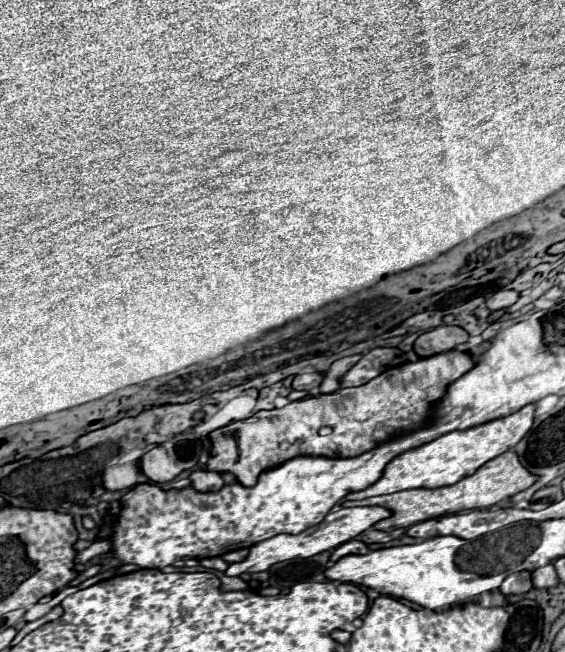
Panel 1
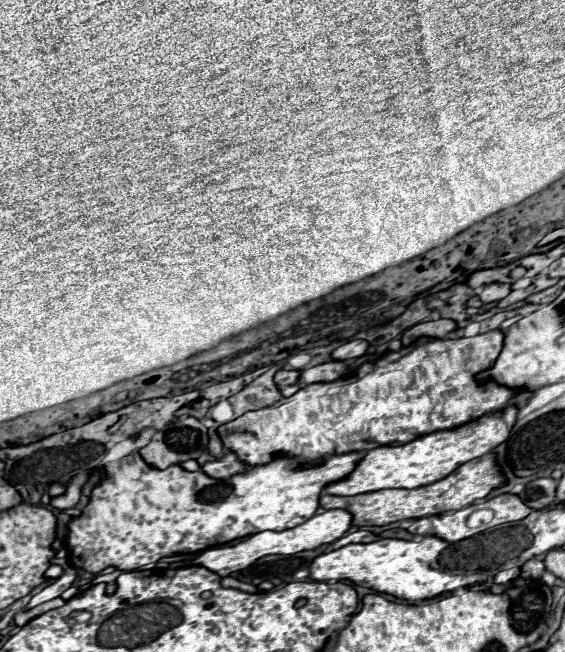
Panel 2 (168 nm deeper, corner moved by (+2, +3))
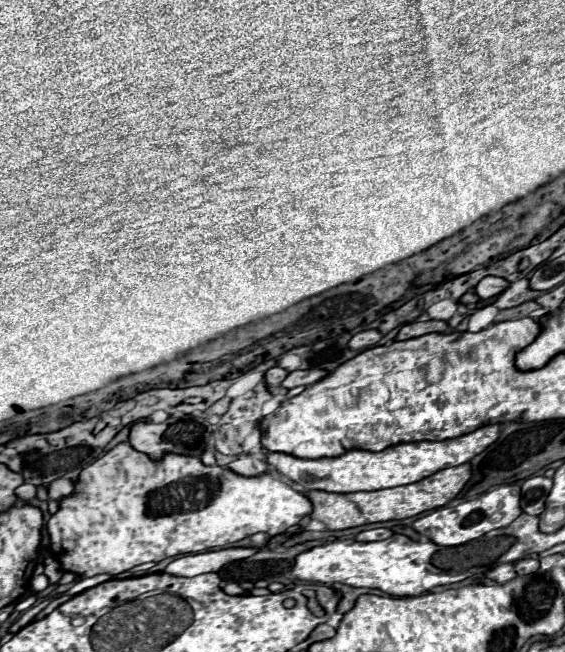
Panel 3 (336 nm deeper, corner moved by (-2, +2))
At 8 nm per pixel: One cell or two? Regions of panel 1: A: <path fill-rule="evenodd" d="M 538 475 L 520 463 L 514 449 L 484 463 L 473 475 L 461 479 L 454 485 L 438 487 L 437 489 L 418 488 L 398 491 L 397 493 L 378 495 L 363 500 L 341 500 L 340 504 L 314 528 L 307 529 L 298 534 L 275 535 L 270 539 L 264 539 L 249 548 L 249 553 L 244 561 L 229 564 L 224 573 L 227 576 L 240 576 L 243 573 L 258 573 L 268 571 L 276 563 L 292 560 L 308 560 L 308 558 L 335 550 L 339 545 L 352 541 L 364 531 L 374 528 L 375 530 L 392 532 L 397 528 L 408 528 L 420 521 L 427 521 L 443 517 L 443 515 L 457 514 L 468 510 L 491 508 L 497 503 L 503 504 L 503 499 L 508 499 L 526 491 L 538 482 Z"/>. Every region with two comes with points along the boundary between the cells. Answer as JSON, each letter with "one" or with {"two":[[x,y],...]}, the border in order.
{"A":{"two":[[339,505],[385,506],[391,513],[374,527]]}}

